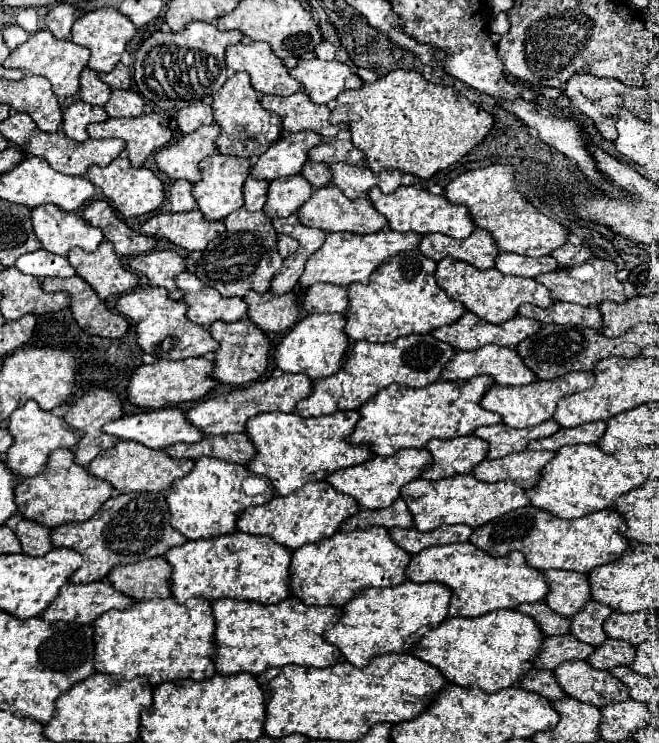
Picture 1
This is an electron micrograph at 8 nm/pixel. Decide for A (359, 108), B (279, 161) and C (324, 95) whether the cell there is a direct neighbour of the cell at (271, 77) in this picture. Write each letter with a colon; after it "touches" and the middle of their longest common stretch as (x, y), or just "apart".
A: apart
B: apart
C: touches (296, 79)

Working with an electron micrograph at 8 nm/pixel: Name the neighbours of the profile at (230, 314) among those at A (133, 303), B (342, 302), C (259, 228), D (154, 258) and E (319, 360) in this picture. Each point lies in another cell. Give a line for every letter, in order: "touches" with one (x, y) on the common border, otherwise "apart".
A: touches (190, 318)
B: apart
C: touches (214, 287)
D: touches (178, 286)
E: apart

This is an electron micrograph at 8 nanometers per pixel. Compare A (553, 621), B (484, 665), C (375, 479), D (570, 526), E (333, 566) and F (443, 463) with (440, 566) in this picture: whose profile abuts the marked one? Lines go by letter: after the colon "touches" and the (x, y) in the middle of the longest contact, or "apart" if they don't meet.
A: touches (529, 603)
B: touches (484, 614)
C: apart
D: touches (506, 555)
E: touches (407, 568)
F: apart

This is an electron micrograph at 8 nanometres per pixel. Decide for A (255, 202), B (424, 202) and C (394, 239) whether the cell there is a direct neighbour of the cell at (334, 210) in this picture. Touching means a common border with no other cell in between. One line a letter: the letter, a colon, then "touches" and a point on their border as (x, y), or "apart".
A: apart
B: touches (378, 211)
C: touches (357, 233)

